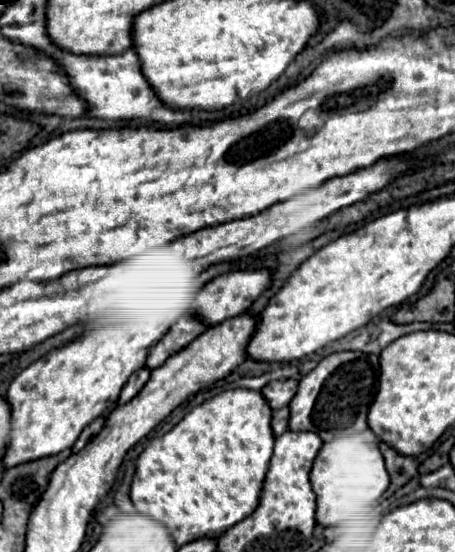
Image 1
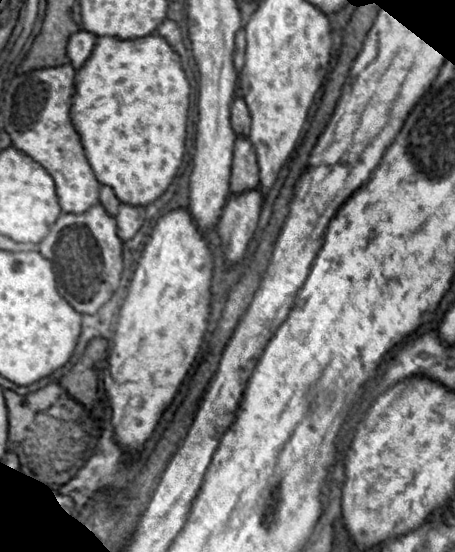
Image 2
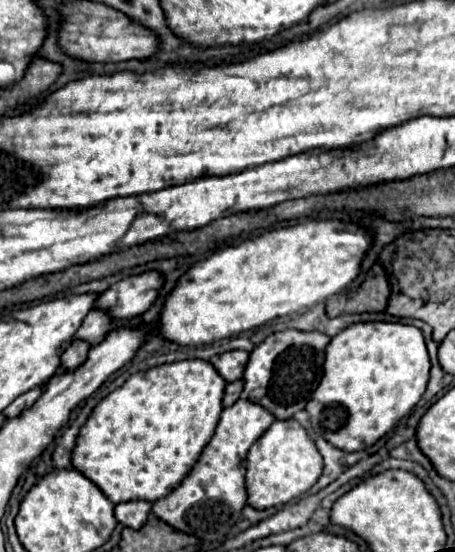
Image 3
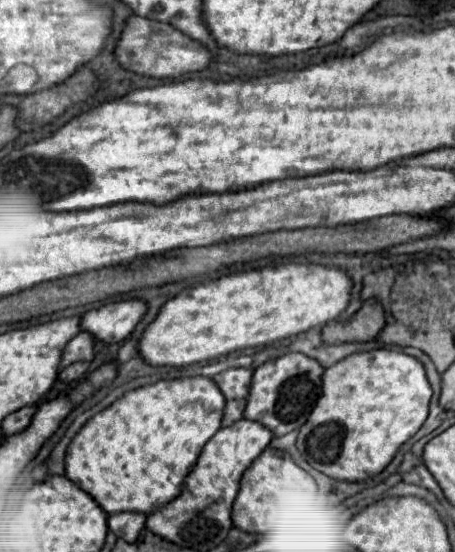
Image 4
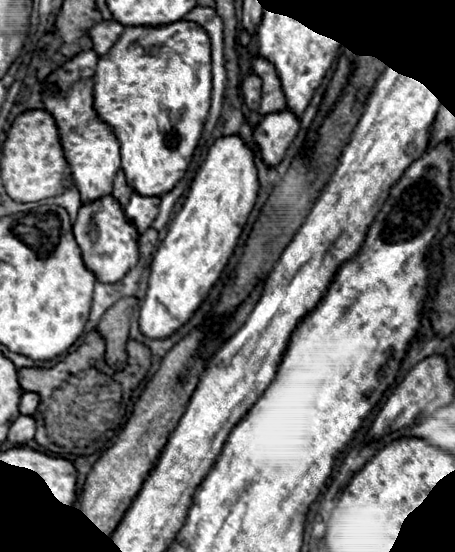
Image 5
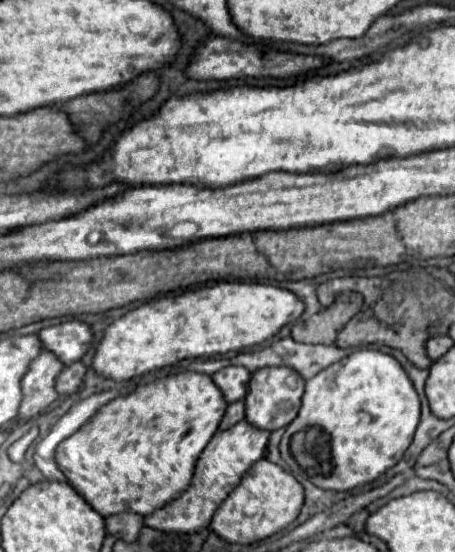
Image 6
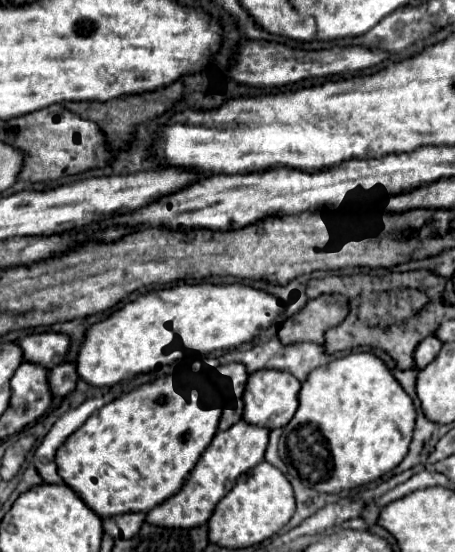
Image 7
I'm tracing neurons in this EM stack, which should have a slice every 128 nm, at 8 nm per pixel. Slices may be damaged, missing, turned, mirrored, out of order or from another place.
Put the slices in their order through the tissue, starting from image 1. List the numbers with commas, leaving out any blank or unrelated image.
1, 2, 3, 4, 5, 6, 7

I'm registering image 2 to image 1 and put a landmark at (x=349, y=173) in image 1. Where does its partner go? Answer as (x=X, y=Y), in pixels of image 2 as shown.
(x=225, y=435)

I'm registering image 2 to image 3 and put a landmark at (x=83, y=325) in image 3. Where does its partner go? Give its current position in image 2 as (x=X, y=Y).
(x=257, y=131)

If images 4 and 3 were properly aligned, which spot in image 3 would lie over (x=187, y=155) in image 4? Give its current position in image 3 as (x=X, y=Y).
(x=167, y=141)

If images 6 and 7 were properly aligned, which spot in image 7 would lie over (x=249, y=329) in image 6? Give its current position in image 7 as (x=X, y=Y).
(x=249, y=329)

